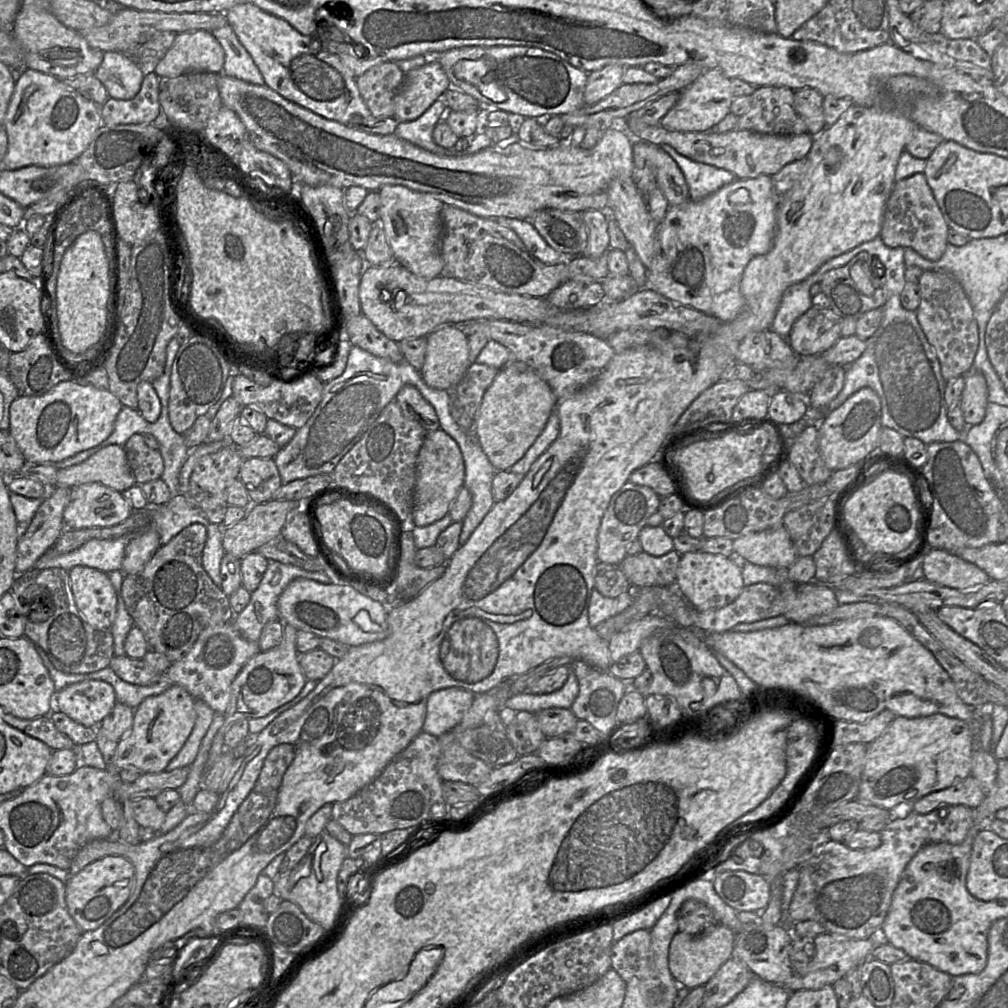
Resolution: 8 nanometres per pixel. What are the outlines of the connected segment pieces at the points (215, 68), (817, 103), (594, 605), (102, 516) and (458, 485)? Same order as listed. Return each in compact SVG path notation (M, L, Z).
M195 30L176 35L172 46L154 68L160 77L176 77L190 72L221 74L224 50L207 30Z
M813 88L795 91L794 107L805 122L808 133L818 136L827 127L824 118L824 96Z
M593 589L588 605L588 620L592 628L611 618L630 606L633 600L633 591L620 594L618 597L609 598Z
M94 482L72 487L71 501L63 513L65 530L78 530L94 527L111 527L124 522L134 509L122 493L103 484Z
M440 428L427 432L416 461L416 482L409 524L427 526L442 519L465 482L465 464L457 442Z

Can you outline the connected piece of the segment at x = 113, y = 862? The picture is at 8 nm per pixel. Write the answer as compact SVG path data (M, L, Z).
M111 855L96 860L66 882L68 912L83 932L93 931L108 920L130 897L135 880L132 863L122 856Z

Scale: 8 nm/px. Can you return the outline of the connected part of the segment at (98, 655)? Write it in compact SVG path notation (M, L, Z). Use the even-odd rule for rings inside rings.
M32 568L14 578L11 592L17 603L20 602L20 614L24 620L24 636L47 654L53 666L68 674L88 674L109 667L114 657L114 639L110 629L97 628L87 622L79 612L71 590L69 572L62 568ZM38 585L48 590L52 597L54 612L46 621L36 623L29 617L25 590Z

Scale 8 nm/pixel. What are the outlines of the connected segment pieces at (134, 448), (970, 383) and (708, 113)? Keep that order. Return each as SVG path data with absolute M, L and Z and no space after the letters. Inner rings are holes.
M133 434L124 449L137 485L161 478L164 471L162 455L159 450L148 447L141 434Z
M972 367L965 375L965 387L960 398L967 427L978 425L983 421L988 402L986 379L981 372Z
M707 69L691 85L680 92L677 103L663 116L659 125L667 131L710 131L730 113L733 100L731 79L720 70Z

